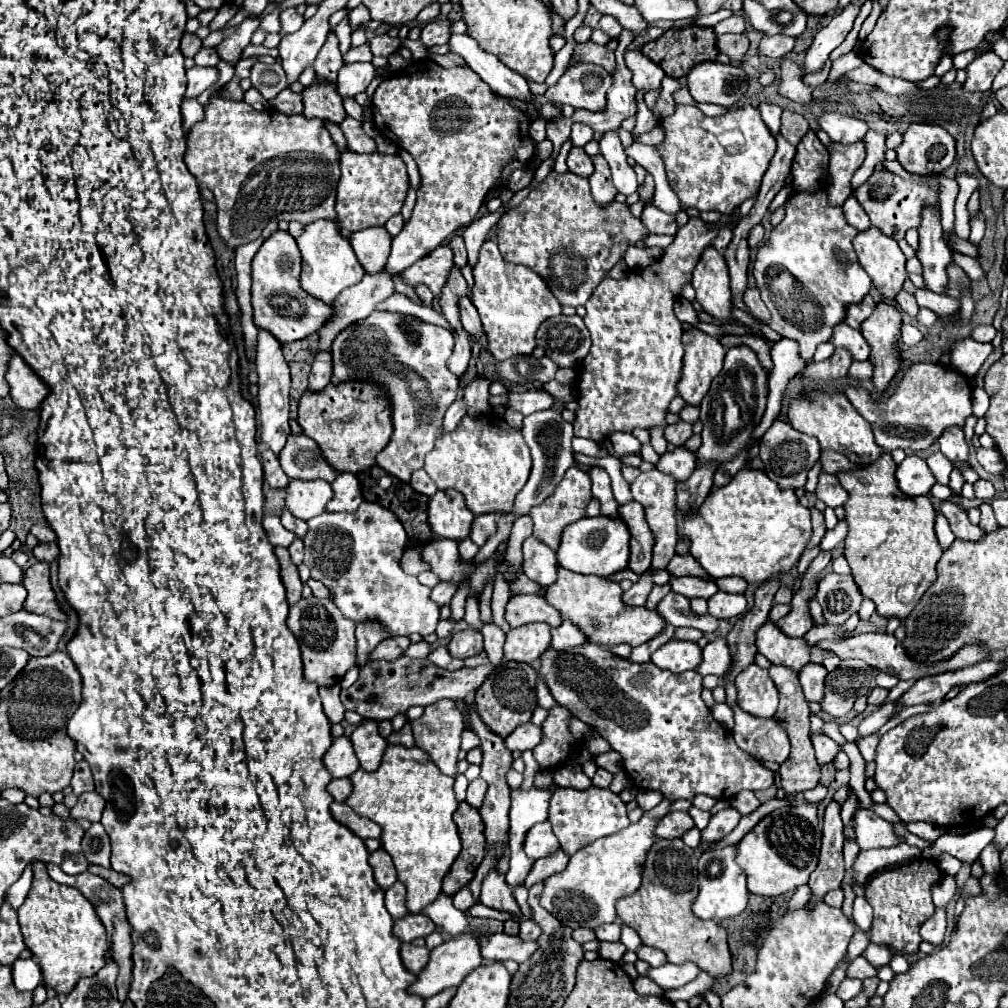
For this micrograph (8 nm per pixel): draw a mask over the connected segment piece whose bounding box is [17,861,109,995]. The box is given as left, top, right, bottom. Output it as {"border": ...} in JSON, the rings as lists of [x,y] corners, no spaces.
{"border":[[[43,861],[33,863],[33,873],[29,895],[17,911],[25,947],[37,957],[35,961],[43,971],[43,985],[57,995],[69,995],[79,979],[97,975],[105,965],[105,953],[109,951],[107,931],[93,905],[77,889],[55,883],[47,875]]]}

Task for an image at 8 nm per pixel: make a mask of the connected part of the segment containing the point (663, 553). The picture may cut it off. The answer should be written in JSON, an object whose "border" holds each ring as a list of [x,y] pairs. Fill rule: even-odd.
{"border":[[[653,467],[647,473],[641,473],[633,483],[631,483],[631,495],[635,501],[639,501],[645,507],[645,517],[647,523],[655,535],[655,547],[653,547],[653,569],[665,569],[671,557],[675,555],[675,545],[677,545],[677,531],[675,531],[675,479],[671,475],[661,473],[657,467]]]}

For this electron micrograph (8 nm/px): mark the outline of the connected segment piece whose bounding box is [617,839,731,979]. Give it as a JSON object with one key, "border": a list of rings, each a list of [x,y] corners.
{"border":[[[657,839],[647,853],[641,887],[617,901],[619,919],[637,931],[643,945],[661,949],[669,963],[683,965],[693,961],[699,969],[719,979],[731,973],[731,953],[727,947],[727,933],[715,921],[701,921],[691,911],[699,893],[697,881],[697,853],[681,839]]]}

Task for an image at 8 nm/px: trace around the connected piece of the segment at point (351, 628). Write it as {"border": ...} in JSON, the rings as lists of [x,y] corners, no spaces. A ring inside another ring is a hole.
{"border":[[[309,597],[297,601],[297,605],[289,607],[287,627],[299,641],[307,681],[317,683],[319,687],[331,687],[355,665],[355,623],[345,619],[333,599]]]}

